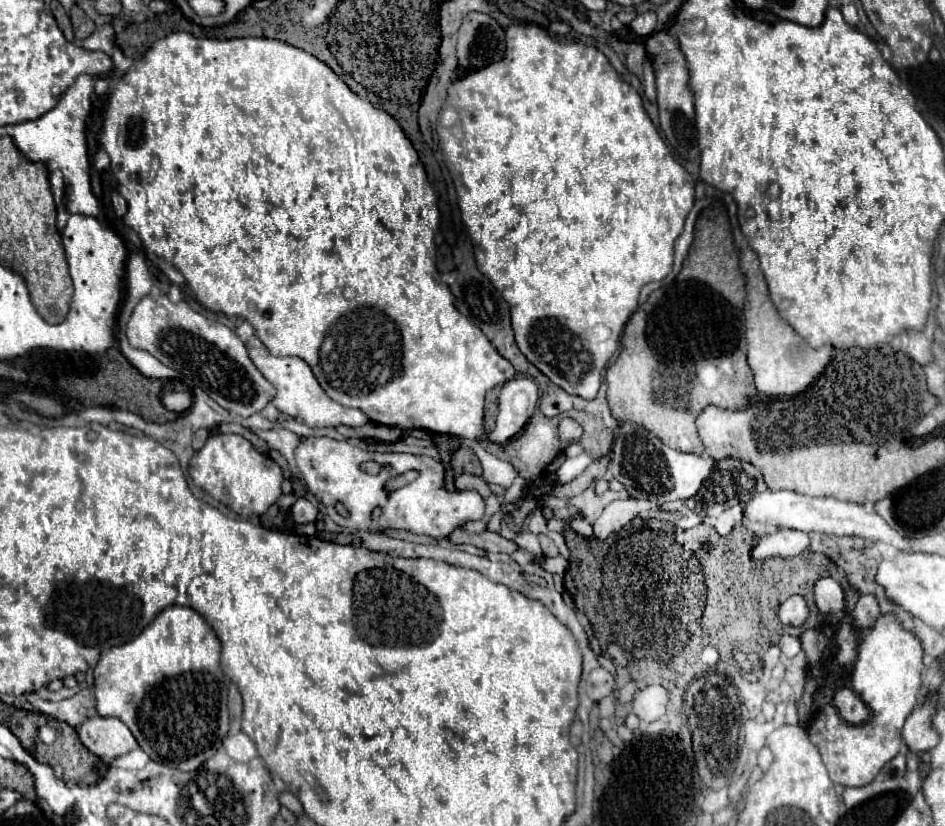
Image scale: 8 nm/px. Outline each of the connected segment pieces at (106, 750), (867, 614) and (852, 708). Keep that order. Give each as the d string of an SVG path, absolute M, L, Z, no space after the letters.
M88 718L78 730L82 744L96 756L118 758L138 748L136 738L128 730L128 726L118 718Z
M862 594L858 604L852 610L852 616L858 626L872 626L874 620L880 616L878 596L876 594Z
M840 688L834 696L834 706L838 708L840 716L844 720L848 720L850 724L862 724L868 720L870 710L866 708L866 704L848 688Z

